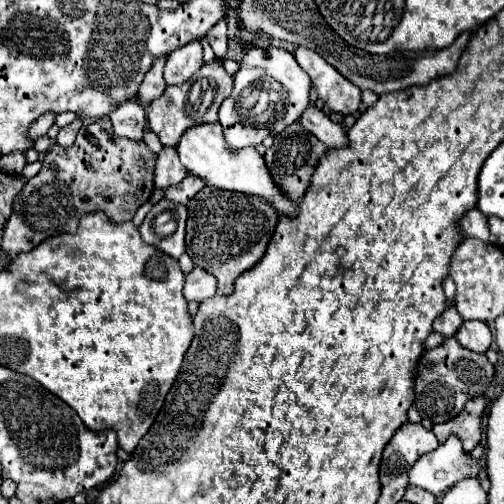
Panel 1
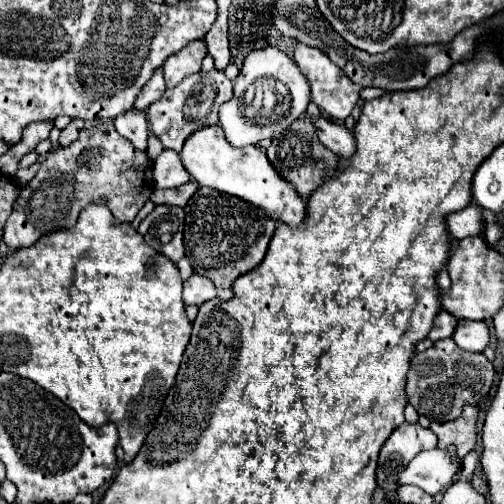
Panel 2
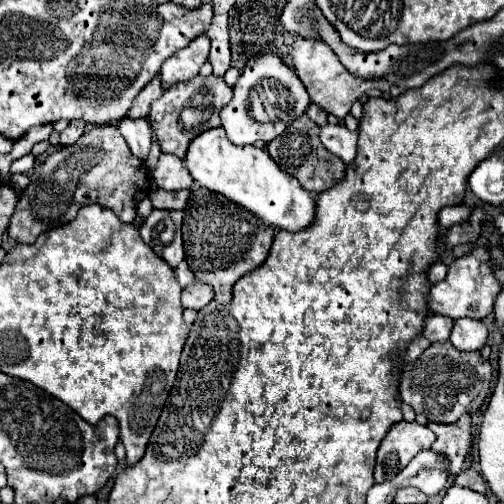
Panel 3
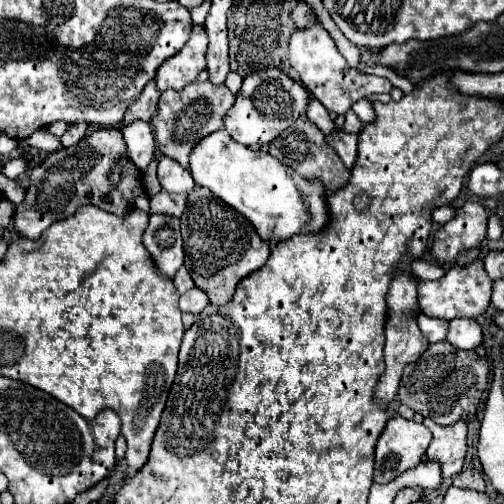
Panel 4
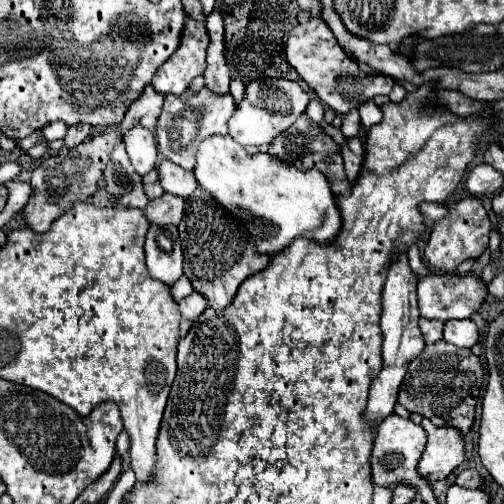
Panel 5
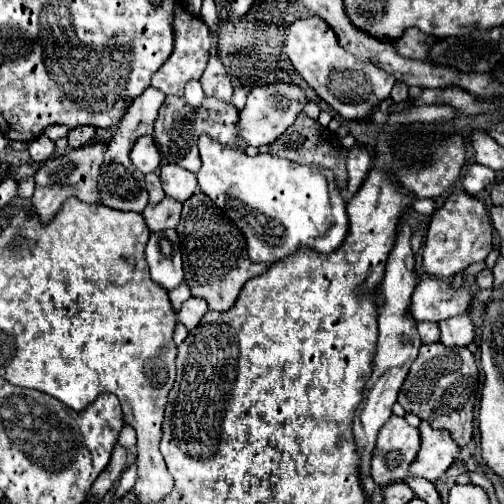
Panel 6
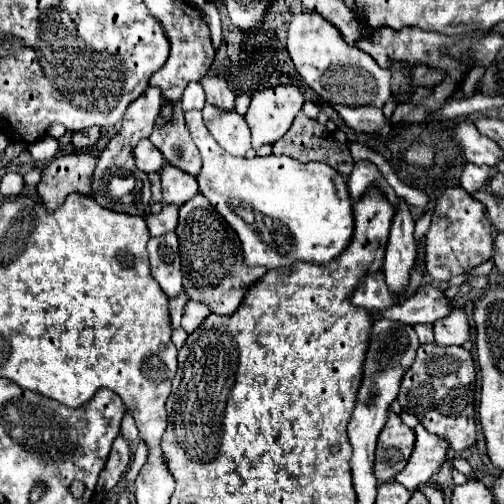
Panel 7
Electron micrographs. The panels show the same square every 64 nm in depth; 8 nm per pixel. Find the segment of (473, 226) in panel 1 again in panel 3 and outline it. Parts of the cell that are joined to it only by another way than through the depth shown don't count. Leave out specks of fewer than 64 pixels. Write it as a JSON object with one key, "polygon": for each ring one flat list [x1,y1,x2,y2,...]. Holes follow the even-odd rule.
{"polygon":[[448,206,448,208,440,210,438,224,440,224,440,228,446,230,446,228,450,228,454,224,464,222,468,216,470,216,470,208,468,206]]}

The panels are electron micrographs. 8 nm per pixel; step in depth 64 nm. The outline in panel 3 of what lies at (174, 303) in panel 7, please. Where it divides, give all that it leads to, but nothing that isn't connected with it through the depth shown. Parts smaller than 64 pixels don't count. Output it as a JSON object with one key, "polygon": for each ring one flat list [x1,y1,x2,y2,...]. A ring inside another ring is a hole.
{"polygon":[[180,262,176,268,176,280,182,284,182,288,186,288,186,284,192,284,196,278,192,276,192,272,188,270,186,262]]}

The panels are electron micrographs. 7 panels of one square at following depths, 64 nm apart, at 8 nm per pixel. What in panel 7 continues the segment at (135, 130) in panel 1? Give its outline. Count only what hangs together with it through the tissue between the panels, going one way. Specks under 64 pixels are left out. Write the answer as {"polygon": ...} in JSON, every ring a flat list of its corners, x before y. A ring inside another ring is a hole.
{"polygon":[[140,140,140,144,134,148,136,166,142,172,160,172,164,168,164,156,160,156,160,150,150,140]]}

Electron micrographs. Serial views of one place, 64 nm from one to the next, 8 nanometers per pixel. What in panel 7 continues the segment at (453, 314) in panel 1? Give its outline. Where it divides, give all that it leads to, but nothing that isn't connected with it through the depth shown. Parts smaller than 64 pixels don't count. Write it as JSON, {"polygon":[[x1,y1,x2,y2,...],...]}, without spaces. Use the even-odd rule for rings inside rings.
{"polygon":[[416,324,414,326,416,334,418,334,418,340,420,344,428,344,428,342,434,342,434,334,432,334,432,324]]}

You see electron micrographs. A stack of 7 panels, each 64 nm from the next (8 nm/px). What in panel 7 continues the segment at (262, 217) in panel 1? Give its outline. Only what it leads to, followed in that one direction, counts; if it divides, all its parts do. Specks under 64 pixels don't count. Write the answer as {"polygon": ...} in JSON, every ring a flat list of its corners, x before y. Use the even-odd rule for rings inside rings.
{"polygon":[[202,194,194,196,180,208,176,236,180,240,184,292,190,300,206,304,214,314,234,314,242,304,248,288,266,274,264,268,248,268,242,262,242,248,238,236]]}

